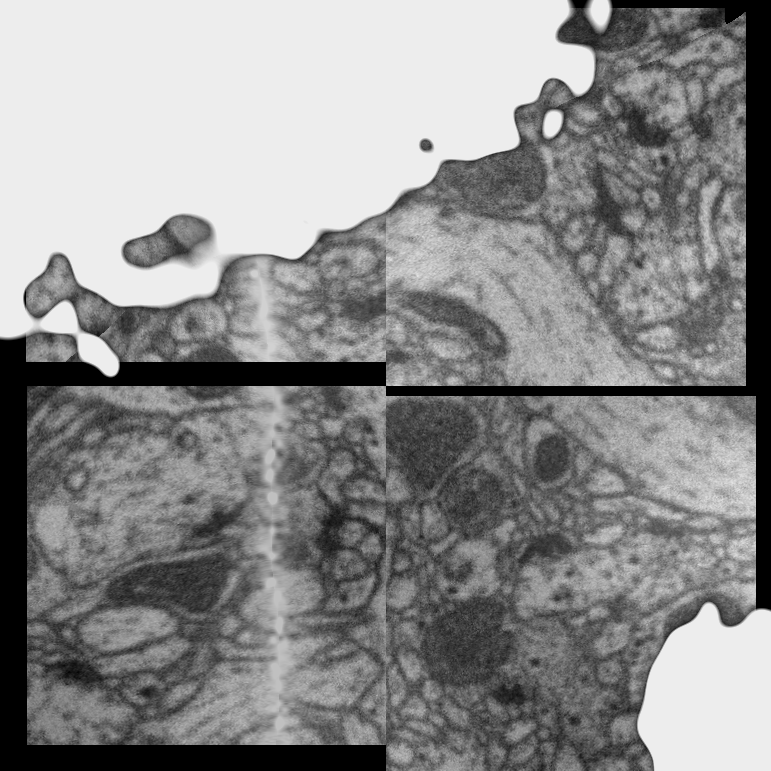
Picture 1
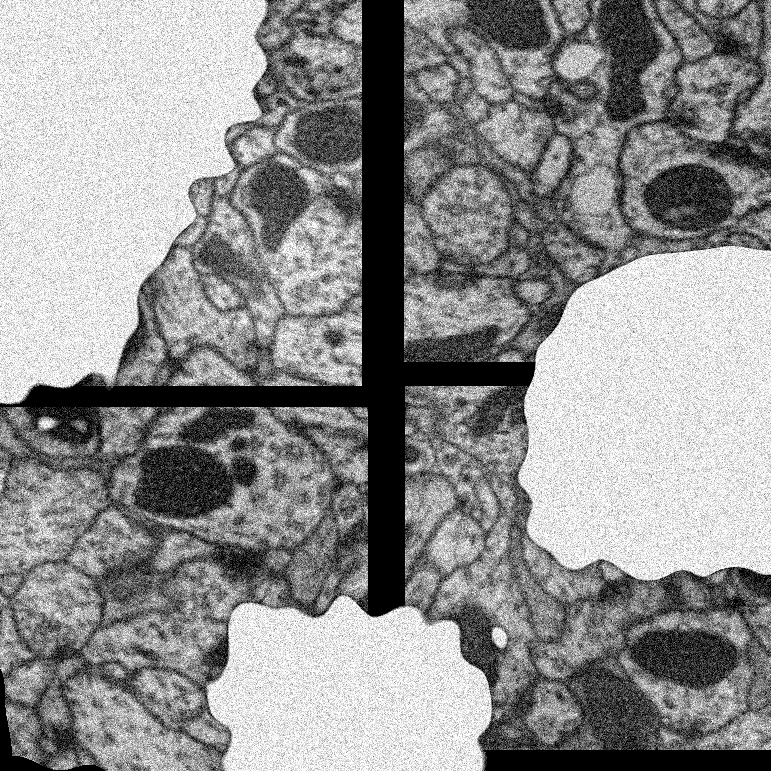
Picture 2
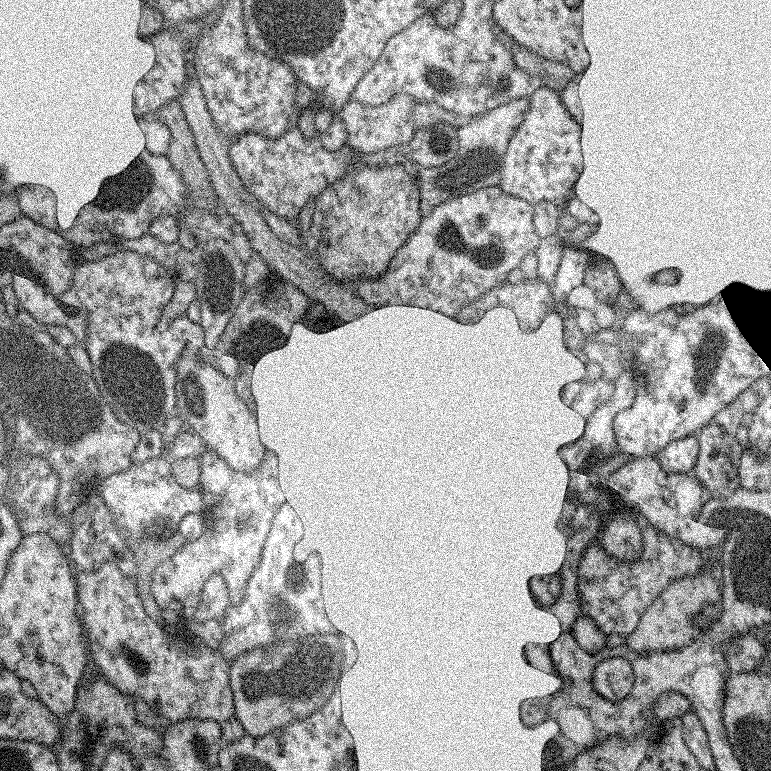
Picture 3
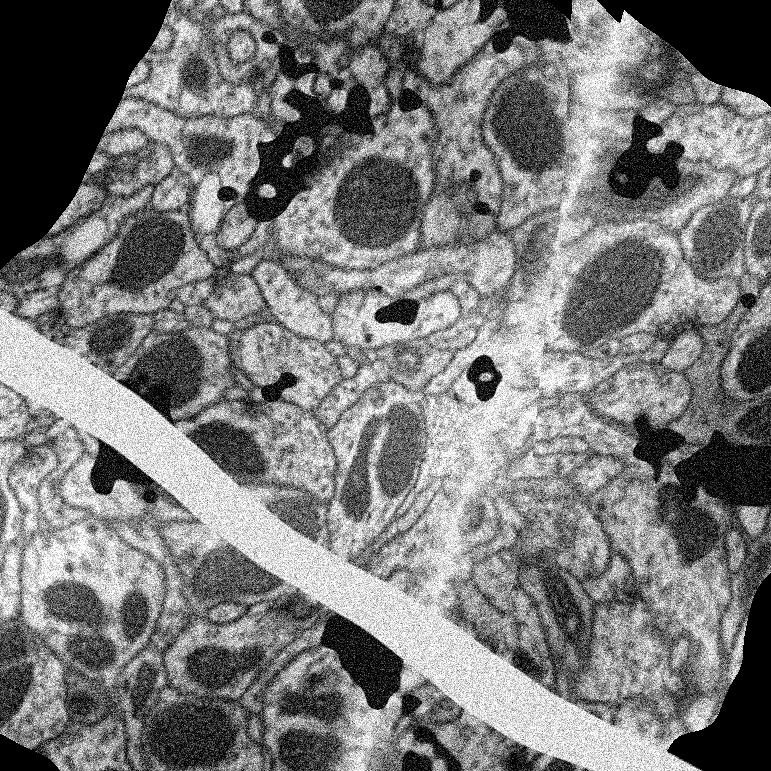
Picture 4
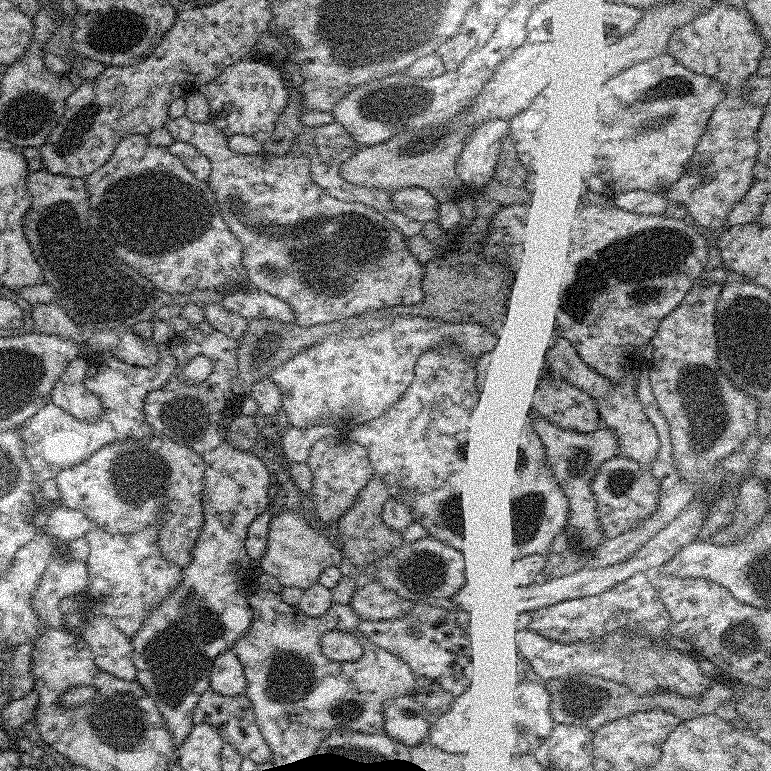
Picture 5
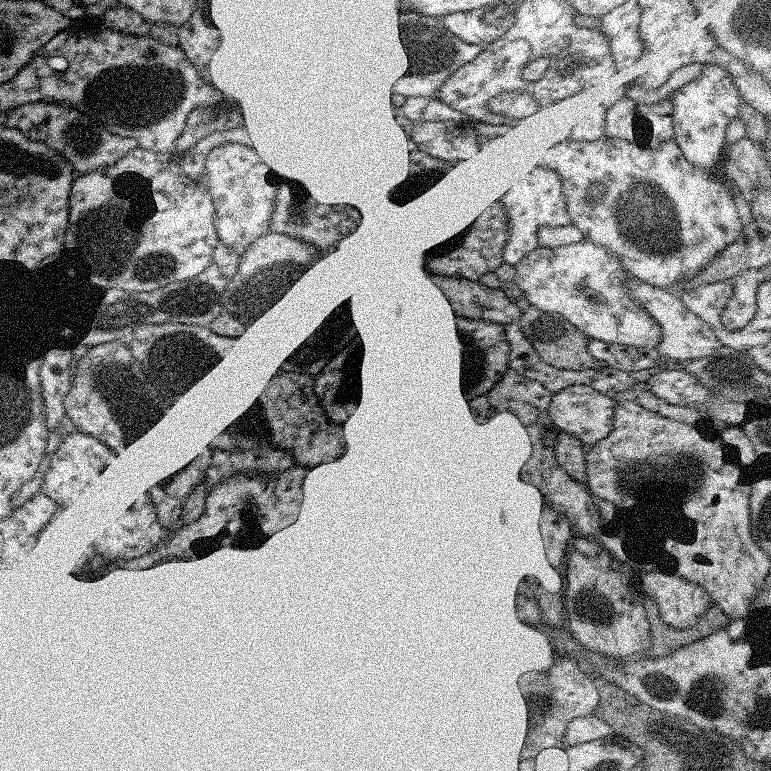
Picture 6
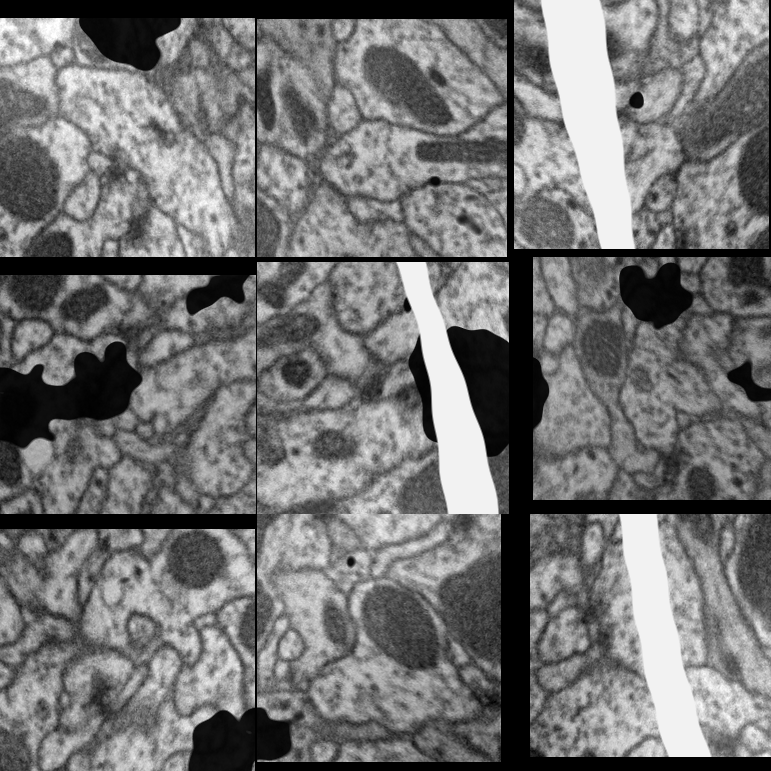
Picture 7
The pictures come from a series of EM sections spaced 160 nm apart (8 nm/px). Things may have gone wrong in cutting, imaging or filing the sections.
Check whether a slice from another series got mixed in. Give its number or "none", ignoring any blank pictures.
1

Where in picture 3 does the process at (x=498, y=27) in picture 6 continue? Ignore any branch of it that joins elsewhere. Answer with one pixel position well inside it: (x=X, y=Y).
(x=680, y=455)

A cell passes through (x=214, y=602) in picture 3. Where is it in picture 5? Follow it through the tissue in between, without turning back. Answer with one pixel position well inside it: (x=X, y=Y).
(x=197, y=162)

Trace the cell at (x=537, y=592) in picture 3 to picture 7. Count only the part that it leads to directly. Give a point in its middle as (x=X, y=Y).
(x=134, y=757)

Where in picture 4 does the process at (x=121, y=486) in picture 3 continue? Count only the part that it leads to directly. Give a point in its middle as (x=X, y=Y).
(x=648, y=396)

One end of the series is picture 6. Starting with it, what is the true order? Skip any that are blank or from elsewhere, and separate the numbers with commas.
6, 4, 2, 5, 7, 3

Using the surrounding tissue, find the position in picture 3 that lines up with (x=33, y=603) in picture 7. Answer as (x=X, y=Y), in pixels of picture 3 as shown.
(x=719, y=727)

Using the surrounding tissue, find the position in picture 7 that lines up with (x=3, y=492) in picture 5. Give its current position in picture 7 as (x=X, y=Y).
(x=179, y=576)

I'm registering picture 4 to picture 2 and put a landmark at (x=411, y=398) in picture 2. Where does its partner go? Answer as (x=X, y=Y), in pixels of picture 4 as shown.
(x=421, y=516)

